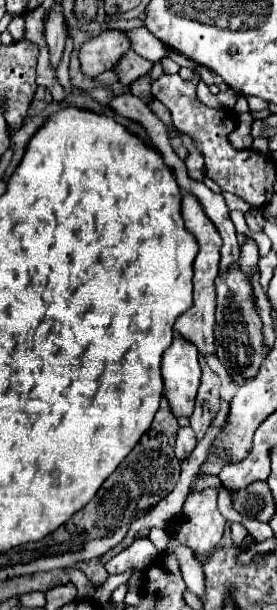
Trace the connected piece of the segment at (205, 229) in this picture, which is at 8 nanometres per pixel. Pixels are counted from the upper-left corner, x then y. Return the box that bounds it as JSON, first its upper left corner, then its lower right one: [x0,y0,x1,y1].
[174,194,220,354]

